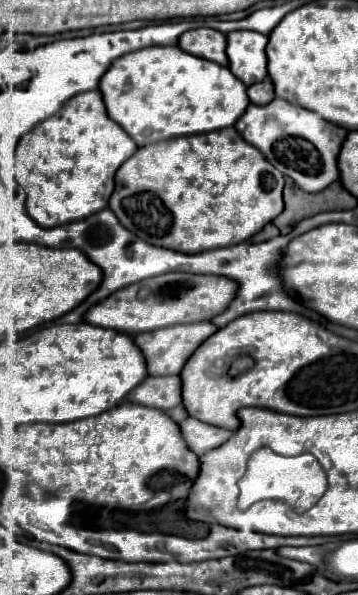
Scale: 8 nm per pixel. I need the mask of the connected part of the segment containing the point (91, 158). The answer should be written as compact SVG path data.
M98 90L72 96L54 116L38 122L16 146L16 182L26 192L26 214L42 228L54 228L96 214L108 206L116 170L136 152L128 134L108 118Z

